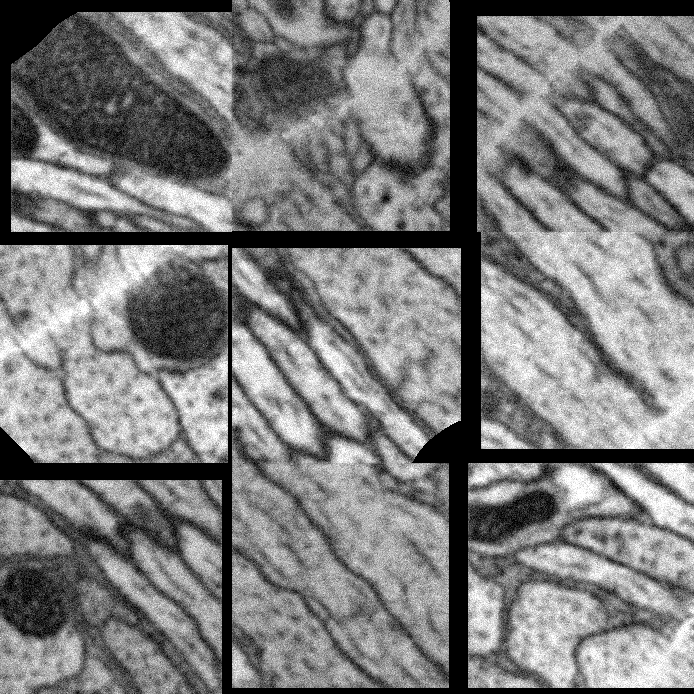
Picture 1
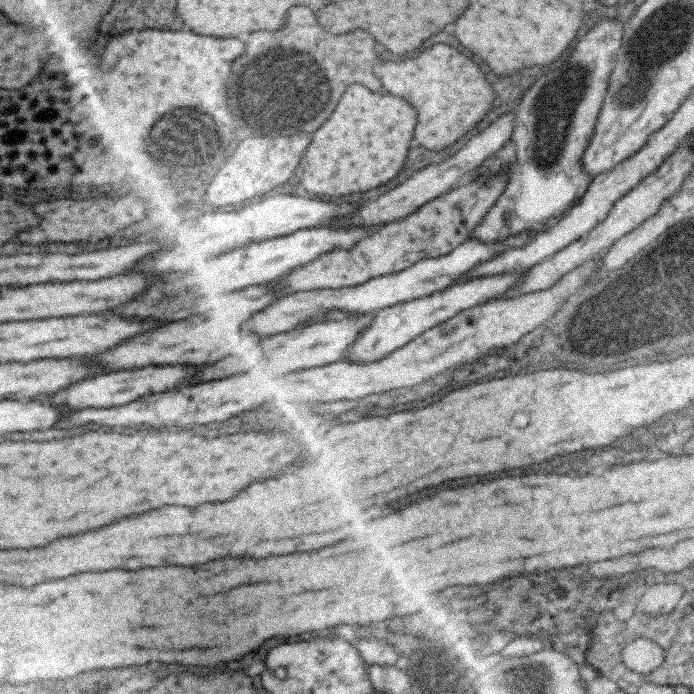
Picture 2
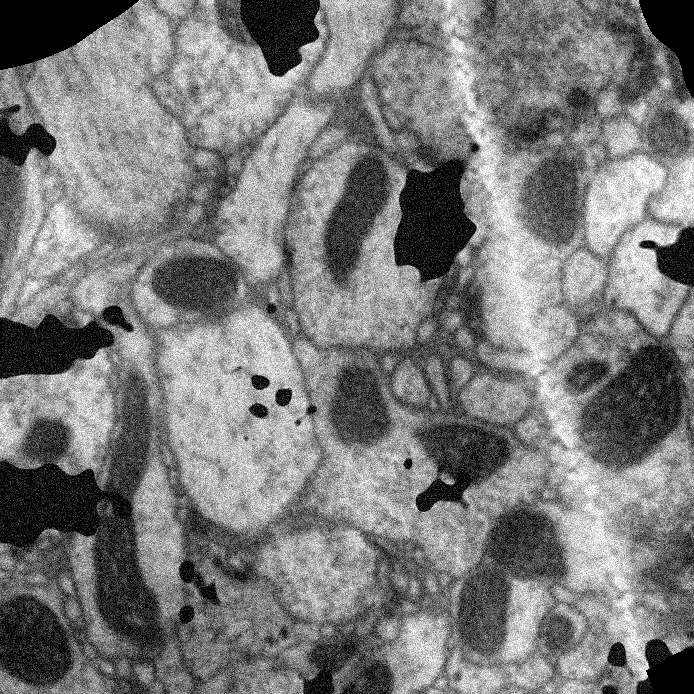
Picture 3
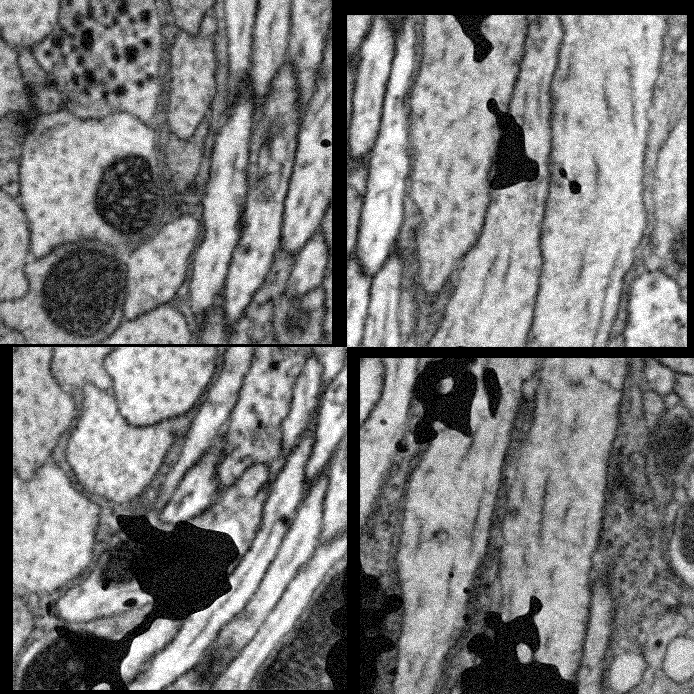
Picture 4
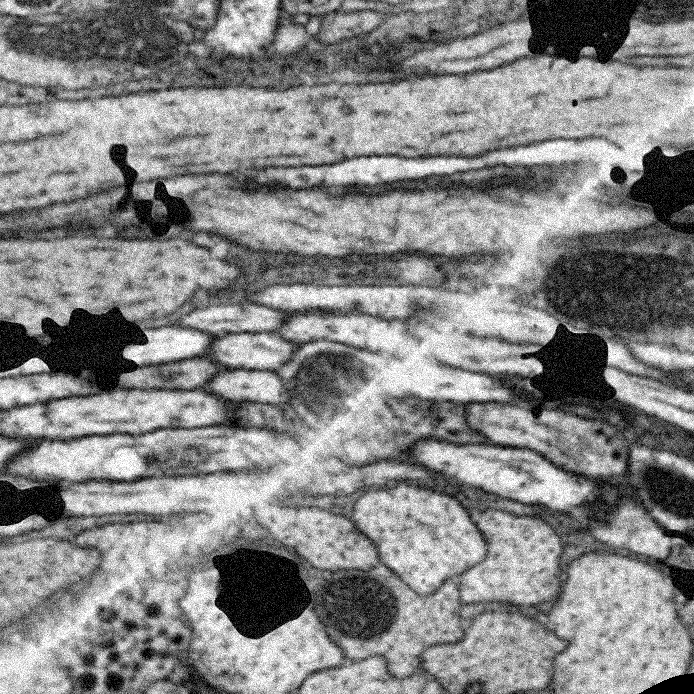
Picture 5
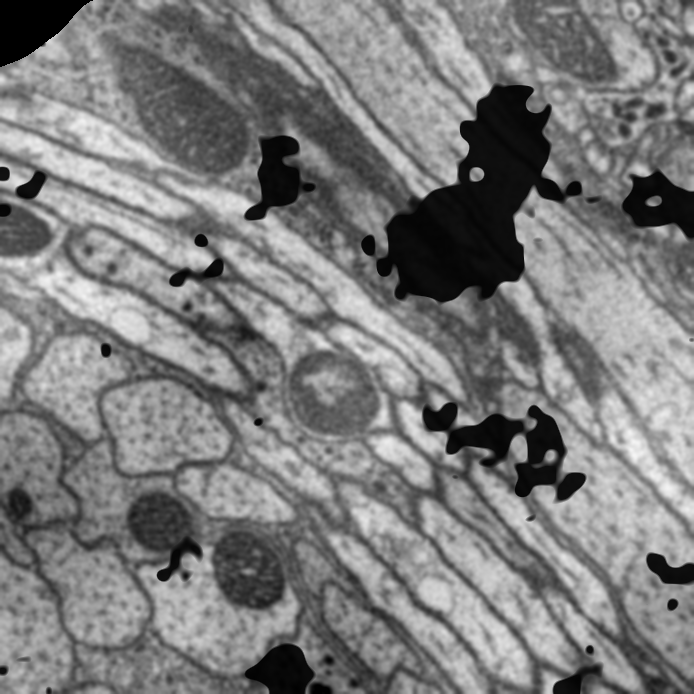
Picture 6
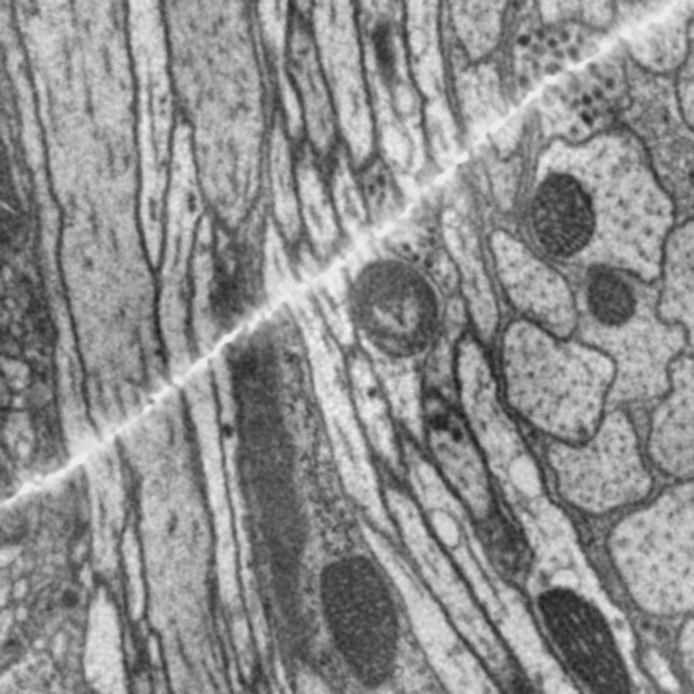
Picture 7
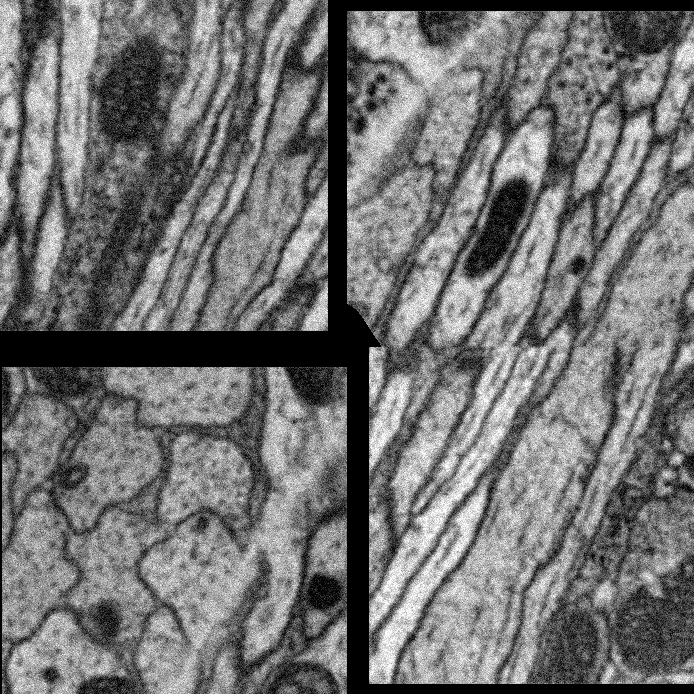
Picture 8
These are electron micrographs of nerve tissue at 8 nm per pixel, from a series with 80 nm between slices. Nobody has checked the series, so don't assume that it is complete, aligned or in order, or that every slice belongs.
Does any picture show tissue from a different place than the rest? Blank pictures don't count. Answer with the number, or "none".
3

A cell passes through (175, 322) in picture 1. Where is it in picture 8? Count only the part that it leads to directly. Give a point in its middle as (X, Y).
(113, 604)

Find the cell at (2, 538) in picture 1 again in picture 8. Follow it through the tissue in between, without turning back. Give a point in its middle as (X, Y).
(168, 666)

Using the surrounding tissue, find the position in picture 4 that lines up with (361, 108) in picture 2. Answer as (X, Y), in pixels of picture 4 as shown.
(128, 366)

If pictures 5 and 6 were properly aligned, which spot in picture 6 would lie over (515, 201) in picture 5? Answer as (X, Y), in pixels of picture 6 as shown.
(321, 134)

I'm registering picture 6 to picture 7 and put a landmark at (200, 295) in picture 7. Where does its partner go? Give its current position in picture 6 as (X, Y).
(495, 320)

